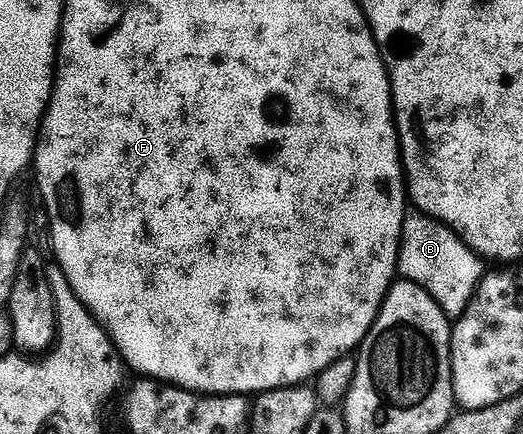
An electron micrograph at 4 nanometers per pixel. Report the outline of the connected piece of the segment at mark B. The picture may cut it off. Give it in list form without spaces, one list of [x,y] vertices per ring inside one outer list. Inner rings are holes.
[[[408,213],[404,216],[399,274],[414,285],[426,289],[426,293],[436,299],[437,305],[444,310],[449,320],[458,320],[464,316],[470,301],[480,288],[480,281],[486,274],[485,260],[469,249],[446,224],[423,213],[415,214]]]

